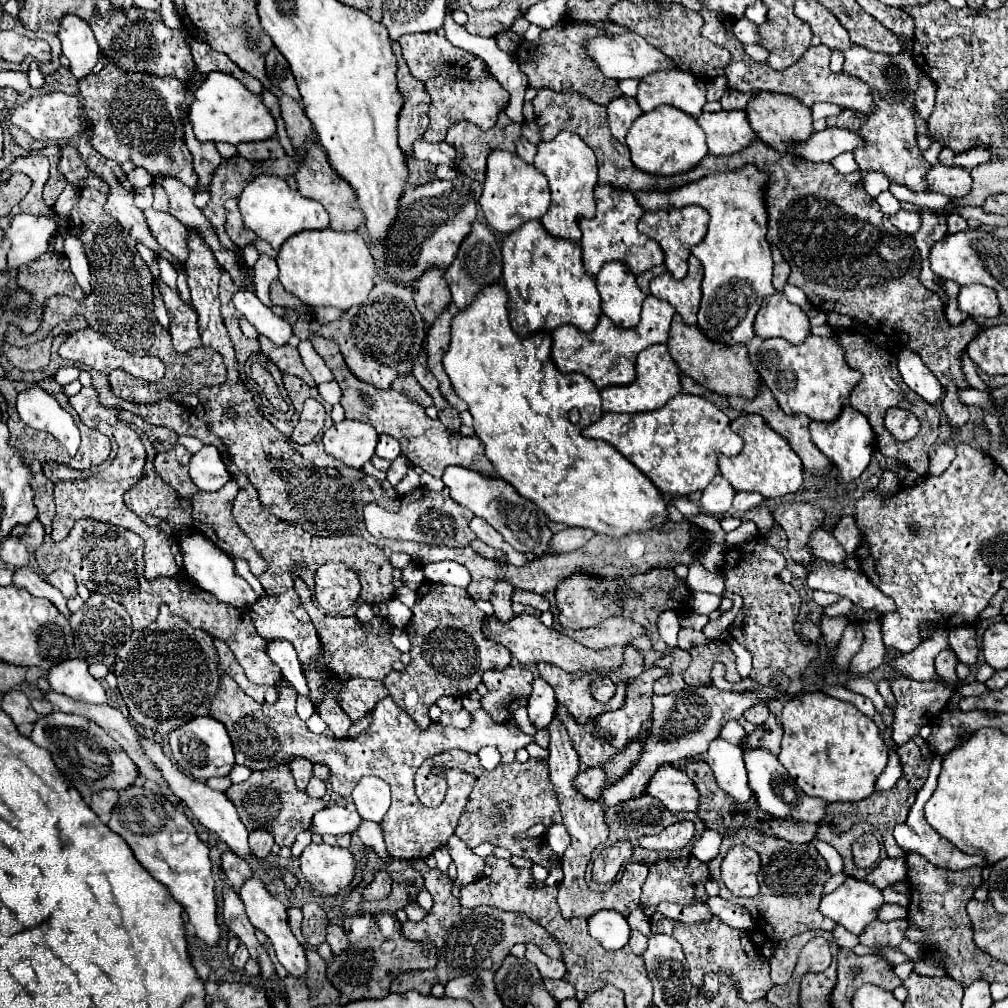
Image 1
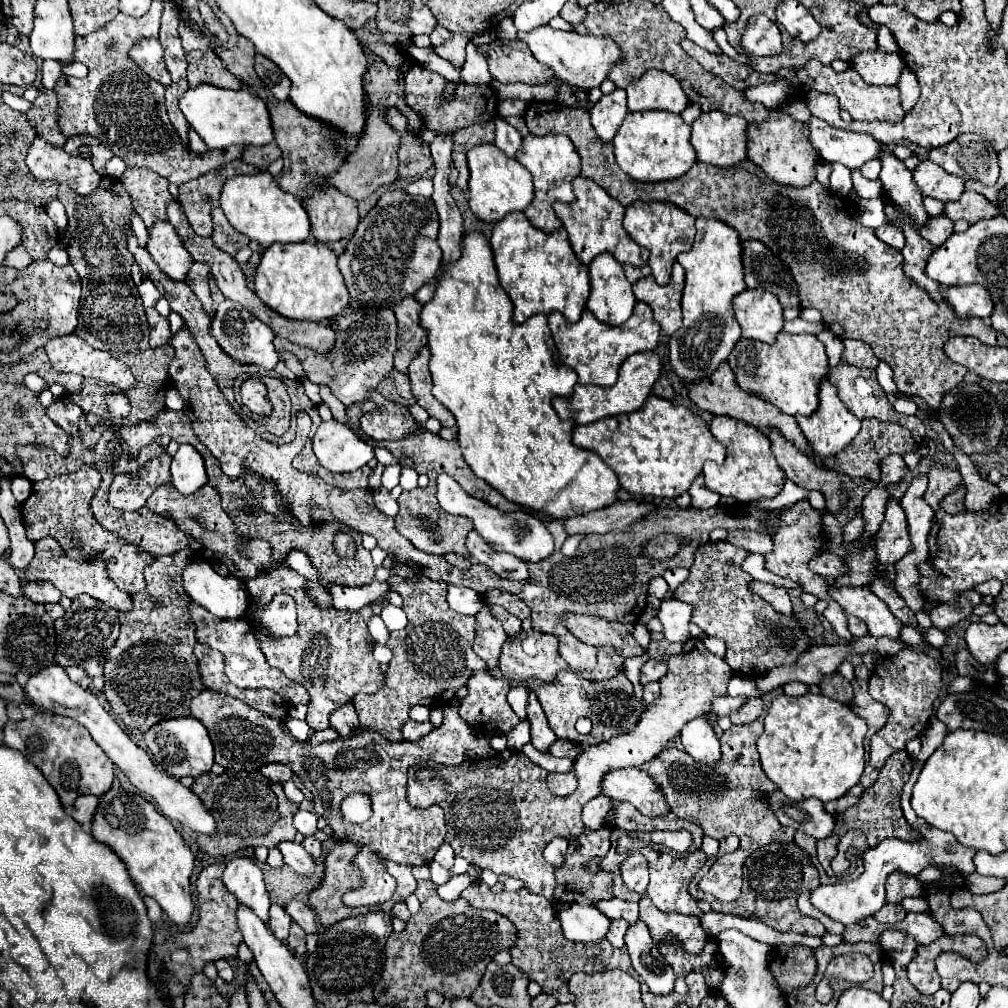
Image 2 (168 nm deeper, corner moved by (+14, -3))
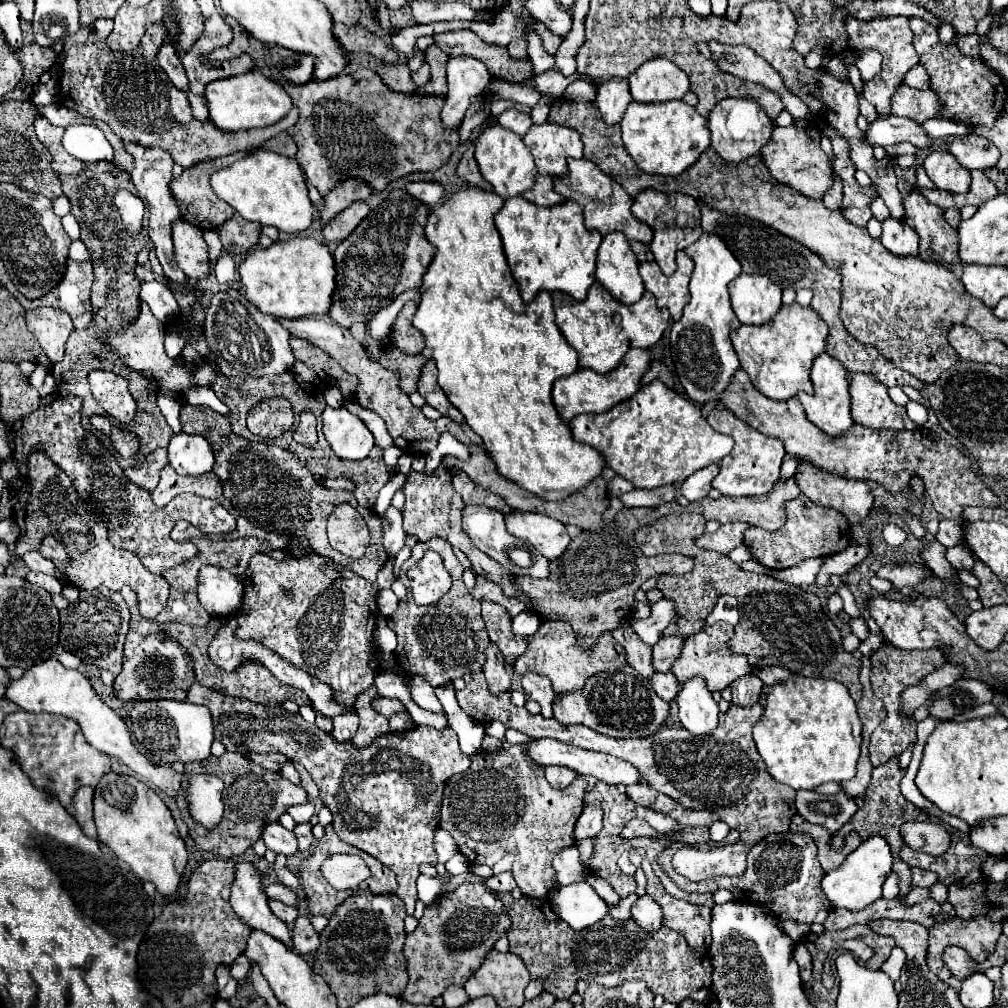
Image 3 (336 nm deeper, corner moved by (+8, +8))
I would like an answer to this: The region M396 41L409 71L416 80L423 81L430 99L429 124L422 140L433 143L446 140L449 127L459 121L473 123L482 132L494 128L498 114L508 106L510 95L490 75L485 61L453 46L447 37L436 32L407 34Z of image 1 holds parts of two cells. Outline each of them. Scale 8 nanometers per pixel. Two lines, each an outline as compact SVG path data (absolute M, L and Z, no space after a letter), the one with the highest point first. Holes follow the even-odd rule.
M420 32L400 36L396 40L400 45L401 55L416 80L429 80L434 76L464 77L474 80L490 76L487 63L478 56L453 46L447 37L439 36L436 32Z
M434 76L424 82L424 88L430 99L429 124L422 140L442 142L446 140L447 131L452 124L467 121L478 126L480 130L489 131L499 120L498 114L508 106L509 93L493 76L468 80L467 78Z

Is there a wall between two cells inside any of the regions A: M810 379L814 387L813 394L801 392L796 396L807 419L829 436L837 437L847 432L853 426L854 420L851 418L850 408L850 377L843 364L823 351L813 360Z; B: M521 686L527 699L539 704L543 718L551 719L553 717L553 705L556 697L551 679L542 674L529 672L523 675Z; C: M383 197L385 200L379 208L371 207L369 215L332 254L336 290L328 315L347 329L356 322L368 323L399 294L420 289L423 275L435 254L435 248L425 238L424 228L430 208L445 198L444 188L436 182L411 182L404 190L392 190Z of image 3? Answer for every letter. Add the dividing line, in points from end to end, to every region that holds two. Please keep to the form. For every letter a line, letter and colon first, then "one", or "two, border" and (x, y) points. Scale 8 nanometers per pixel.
A: one
B: one
C: two, border (404, 190), (417, 199), (429, 209)

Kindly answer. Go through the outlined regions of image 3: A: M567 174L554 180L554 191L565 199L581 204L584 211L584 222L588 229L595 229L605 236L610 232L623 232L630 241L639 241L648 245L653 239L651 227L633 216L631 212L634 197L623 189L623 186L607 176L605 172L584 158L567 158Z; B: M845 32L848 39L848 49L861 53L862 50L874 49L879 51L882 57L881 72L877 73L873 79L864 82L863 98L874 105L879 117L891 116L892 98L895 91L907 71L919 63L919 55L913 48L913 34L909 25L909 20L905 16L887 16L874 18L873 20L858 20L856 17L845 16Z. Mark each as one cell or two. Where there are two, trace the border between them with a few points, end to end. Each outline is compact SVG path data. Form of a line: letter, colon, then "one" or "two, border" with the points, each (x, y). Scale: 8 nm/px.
A: one
B: one

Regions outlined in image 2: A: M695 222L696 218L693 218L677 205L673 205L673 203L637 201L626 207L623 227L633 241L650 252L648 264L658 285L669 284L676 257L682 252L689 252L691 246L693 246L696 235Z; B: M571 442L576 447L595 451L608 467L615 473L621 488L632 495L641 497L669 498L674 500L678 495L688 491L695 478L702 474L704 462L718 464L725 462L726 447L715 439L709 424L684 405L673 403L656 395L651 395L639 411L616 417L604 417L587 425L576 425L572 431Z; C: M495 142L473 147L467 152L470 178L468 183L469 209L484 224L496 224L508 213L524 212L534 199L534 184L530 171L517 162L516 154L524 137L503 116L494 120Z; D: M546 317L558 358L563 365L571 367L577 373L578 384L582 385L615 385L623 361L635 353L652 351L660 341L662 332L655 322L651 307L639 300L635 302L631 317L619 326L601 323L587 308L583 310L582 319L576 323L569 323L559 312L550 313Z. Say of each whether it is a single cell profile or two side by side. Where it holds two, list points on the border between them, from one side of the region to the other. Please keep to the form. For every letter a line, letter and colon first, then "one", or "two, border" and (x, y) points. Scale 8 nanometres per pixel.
A: one
B: one
C: two, border (494, 143), (507, 156), (515, 158)
D: one

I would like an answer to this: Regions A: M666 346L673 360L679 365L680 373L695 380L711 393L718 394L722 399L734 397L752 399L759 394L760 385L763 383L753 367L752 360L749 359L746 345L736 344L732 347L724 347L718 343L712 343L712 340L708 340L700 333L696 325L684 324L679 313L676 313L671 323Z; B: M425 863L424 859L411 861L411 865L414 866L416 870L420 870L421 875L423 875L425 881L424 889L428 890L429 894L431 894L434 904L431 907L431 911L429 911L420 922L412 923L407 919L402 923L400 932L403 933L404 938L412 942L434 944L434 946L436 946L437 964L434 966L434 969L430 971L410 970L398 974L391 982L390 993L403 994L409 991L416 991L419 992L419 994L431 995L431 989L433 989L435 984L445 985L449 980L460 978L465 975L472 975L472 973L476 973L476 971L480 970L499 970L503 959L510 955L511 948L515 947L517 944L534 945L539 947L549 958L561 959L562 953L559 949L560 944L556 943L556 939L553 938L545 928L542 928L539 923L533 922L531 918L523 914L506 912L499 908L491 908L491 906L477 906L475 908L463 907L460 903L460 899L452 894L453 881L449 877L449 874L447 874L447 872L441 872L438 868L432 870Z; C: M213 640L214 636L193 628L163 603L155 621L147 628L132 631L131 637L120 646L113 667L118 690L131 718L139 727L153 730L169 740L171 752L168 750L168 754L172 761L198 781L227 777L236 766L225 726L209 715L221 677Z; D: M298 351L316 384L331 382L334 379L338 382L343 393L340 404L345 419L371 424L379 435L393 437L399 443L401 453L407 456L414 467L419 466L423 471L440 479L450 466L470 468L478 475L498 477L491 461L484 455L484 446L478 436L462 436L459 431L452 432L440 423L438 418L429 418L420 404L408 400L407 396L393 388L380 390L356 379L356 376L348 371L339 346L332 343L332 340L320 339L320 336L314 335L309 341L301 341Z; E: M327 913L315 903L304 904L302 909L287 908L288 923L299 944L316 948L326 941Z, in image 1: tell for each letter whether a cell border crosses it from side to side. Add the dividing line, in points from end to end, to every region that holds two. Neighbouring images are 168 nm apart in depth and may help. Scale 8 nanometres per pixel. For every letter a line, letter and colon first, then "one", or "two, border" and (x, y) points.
A: one
B: one
C: two, border (208, 715), (193, 717), (173, 729), (165, 738)
D: two, border (310, 340), (316, 353), (330, 369), (334, 378)
E: two, border (302, 909), (300, 932), (307, 946)

